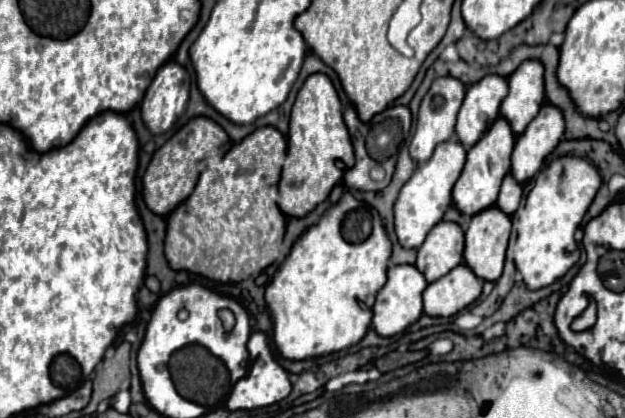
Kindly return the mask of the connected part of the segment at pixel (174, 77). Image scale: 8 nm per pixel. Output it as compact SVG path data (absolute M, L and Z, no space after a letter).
M167 62L155 74L145 92L141 114L153 134L167 132L183 114L189 100L189 76L177 62Z

